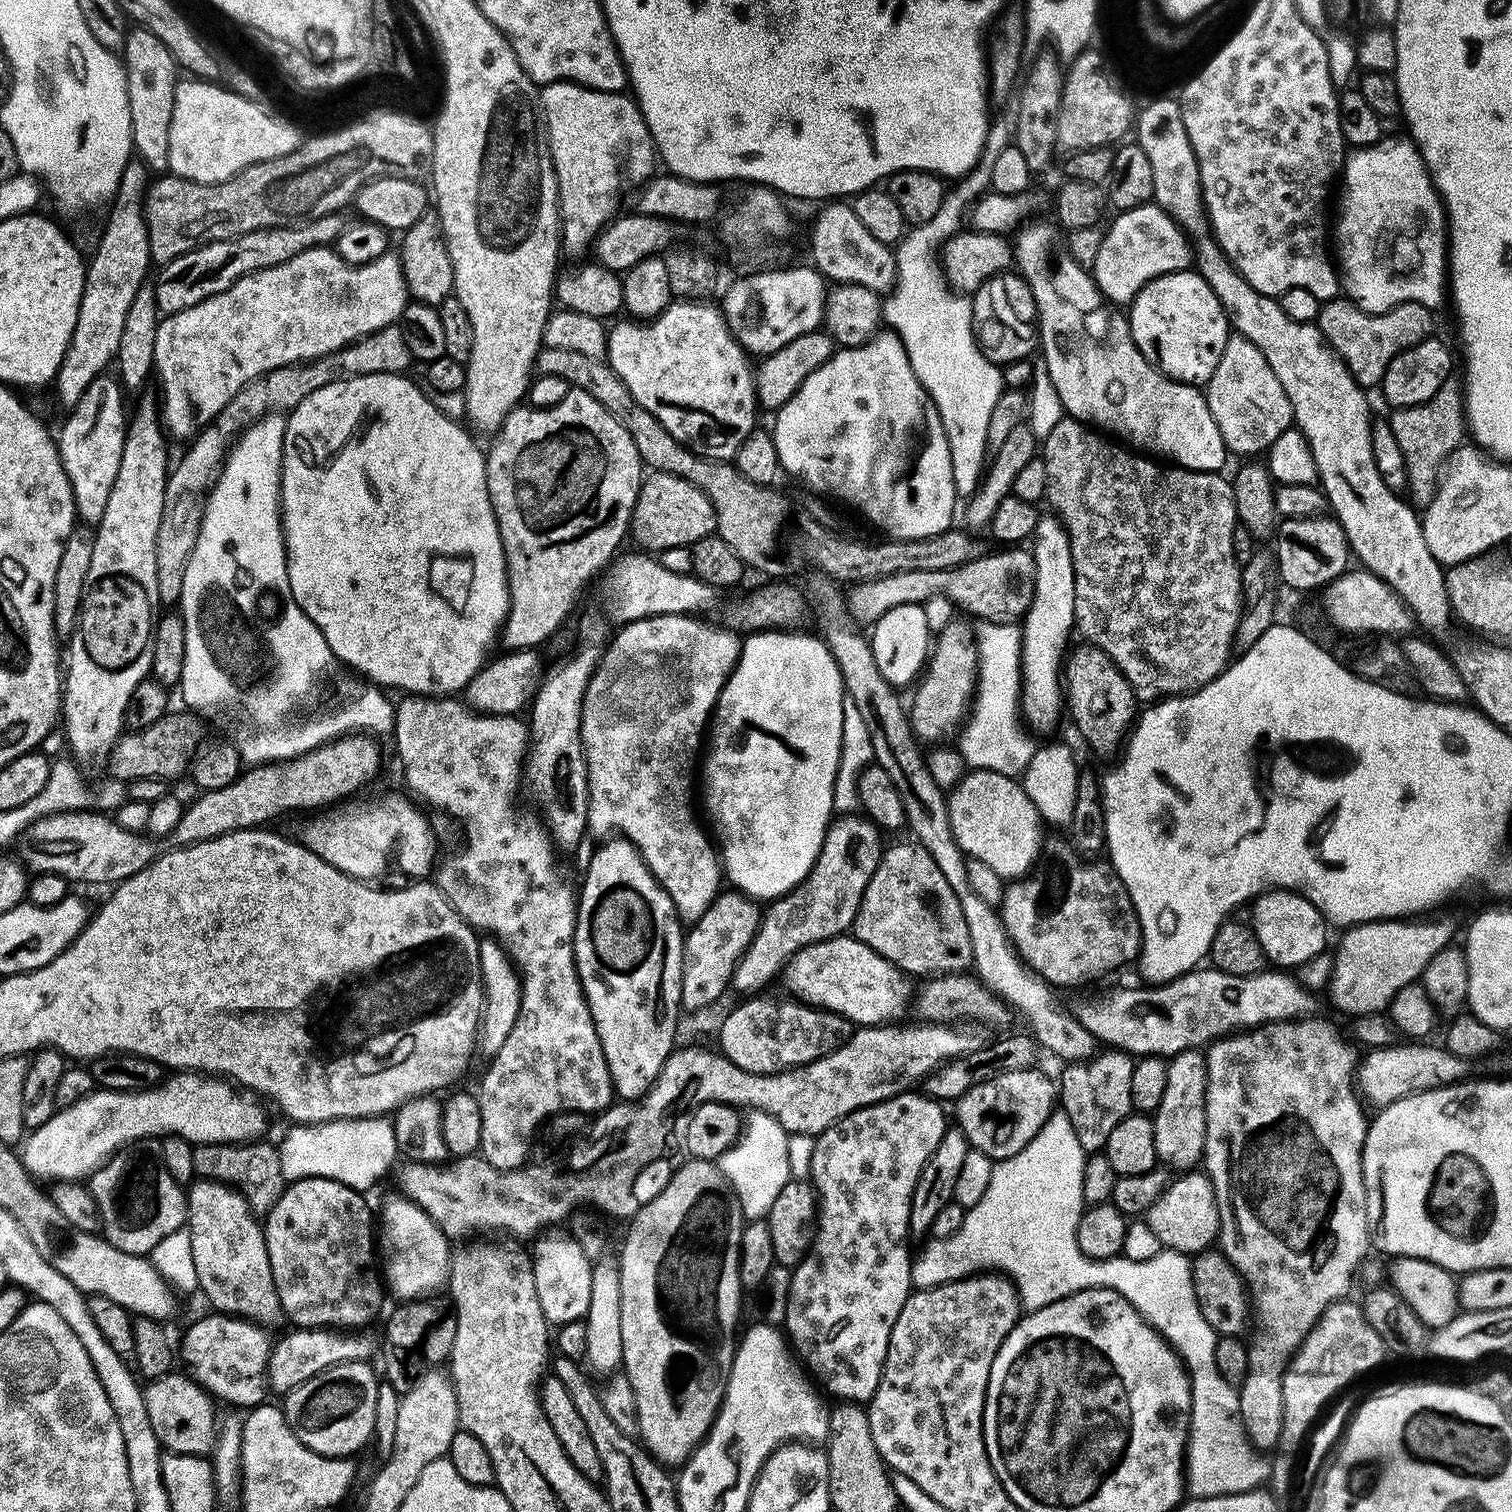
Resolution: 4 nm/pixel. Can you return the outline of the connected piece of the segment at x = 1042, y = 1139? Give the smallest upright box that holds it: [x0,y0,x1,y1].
[912,1110,1270,1497]

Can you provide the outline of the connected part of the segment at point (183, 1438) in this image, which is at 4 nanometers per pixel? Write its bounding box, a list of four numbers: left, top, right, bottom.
[143,1370,218,1456]

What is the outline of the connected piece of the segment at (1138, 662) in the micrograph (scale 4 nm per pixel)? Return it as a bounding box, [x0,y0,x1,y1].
[1042,418,1244,702]

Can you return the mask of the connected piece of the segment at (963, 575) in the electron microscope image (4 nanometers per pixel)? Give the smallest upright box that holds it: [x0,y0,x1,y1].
[847,546,1036,625]

